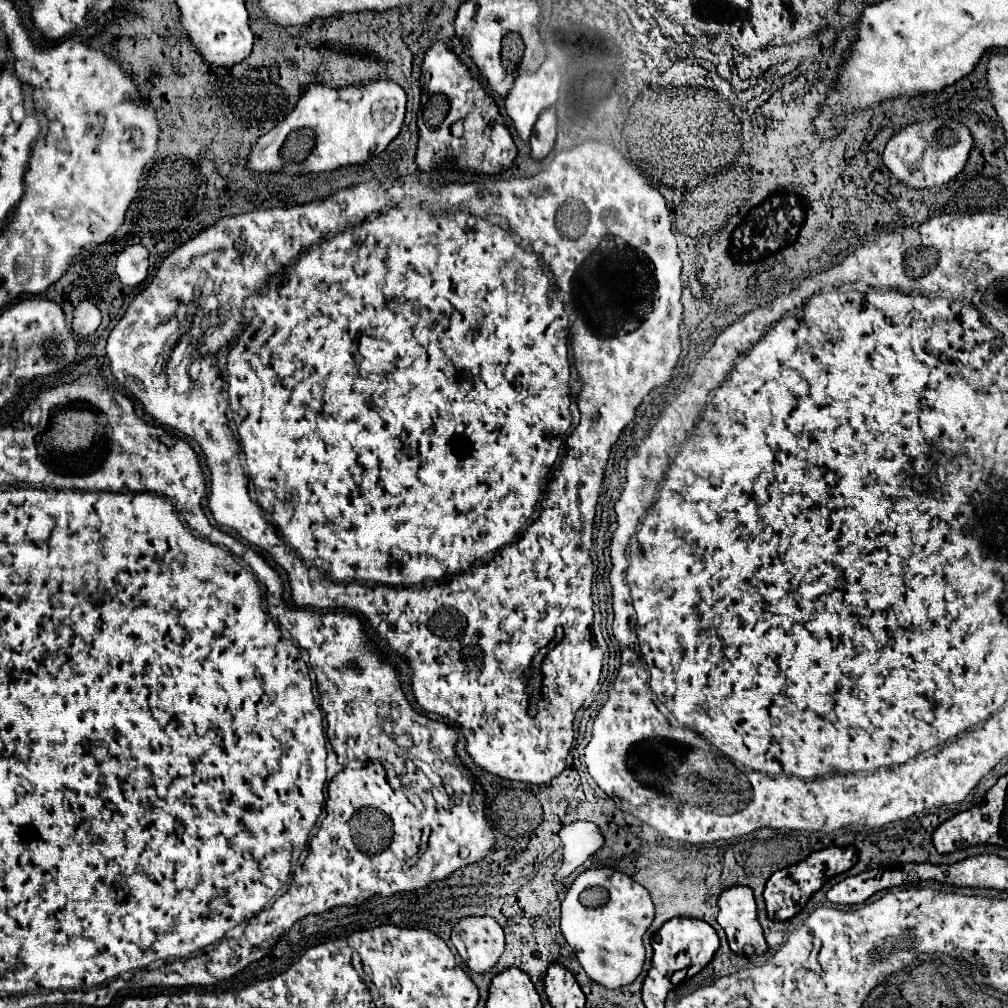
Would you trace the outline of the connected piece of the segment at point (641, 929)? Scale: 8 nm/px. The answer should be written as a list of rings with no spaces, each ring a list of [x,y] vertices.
[[[593,868],[577,876],[561,904],[561,932],[587,976],[605,988],[631,984],[645,964],[643,934],[655,916],[649,892],[623,872]]]

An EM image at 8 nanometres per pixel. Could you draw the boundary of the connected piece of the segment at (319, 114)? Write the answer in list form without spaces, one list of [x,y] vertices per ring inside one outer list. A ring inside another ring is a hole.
[[[387,78],[367,80],[367,84],[355,84],[347,88],[309,84],[291,114],[287,114],[283,122],[259,138],[257,146],[251,150],[249,168],[257,172],[279,170],[279,148],[283,148],[281,156],[285,160],[281,170],[289,174],[303,174],[303,160],[307,160],[305,172],[327,172],[349,164],[361,164],[369,160],[369,156],[385,150],[387,144],[399,134],[405,116],[405,104],[405,90]],[[301,128],[311,130],[315,136],[311,136],[311,132],[297,132]]]

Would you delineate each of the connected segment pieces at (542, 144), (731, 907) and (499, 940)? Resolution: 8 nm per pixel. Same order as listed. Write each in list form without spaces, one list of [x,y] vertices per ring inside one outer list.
[[[551,106],[541,112],[539,120],[535,122],[533,134],[529,138],[531,156],[535,160],[541,160],[551,152],[553,142],[555,142],[555,126],[557,126],[557,114],[555,114],[555,108]]]
[[[749,886],[727,888],[719,896],[717,922],[725,930],[735,954],[745,954],[745,946],[751,946],[753,954],[763,954],[767,950],[767,942],[757,920],[753,890]]]
[[[491,916],[461,918],[451,932],[451,942],[473,972],[487,972],[503,954],[503,928]]]

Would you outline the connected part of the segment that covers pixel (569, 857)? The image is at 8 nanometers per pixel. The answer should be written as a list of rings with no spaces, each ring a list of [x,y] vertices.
[[[593,822],[567,824],[559,832],[559,838],[563,842],[563,868],[559,870],[557,880],[565,878],[571,870],[581,866],[581,862],[585,862],[585,858],[597,852],[603,844],[603,836]]]

